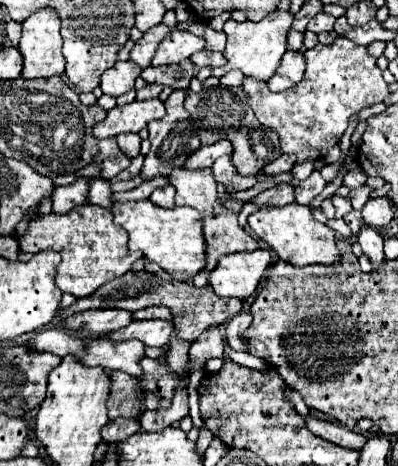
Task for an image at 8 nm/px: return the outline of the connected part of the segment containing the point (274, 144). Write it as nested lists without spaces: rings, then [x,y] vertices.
[[[215,86],[215,88],[203,88],[197,94],[191,92],[185,100],[185,108],[199,122],[201,144],[213,144],[221,138],[227,138],[233,144],[233,148],[235,148],[233,166],[237,168],[239,174],[255,176],[257,172],[261,172],[261,168],[265,164],[269,164],[281,156],[279,136],[273,130],[269,130],[257,122],[253,110],[245,102],[245,92],[241,92],[241,88]]]

